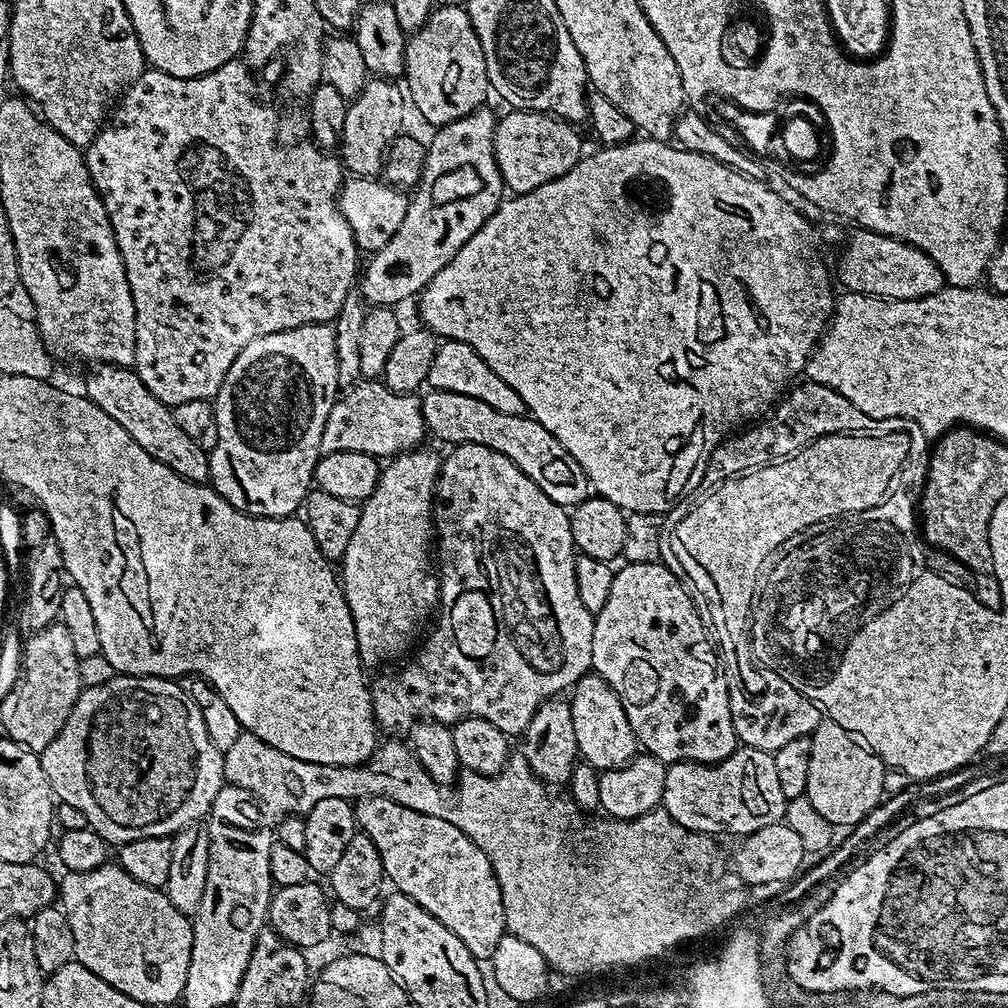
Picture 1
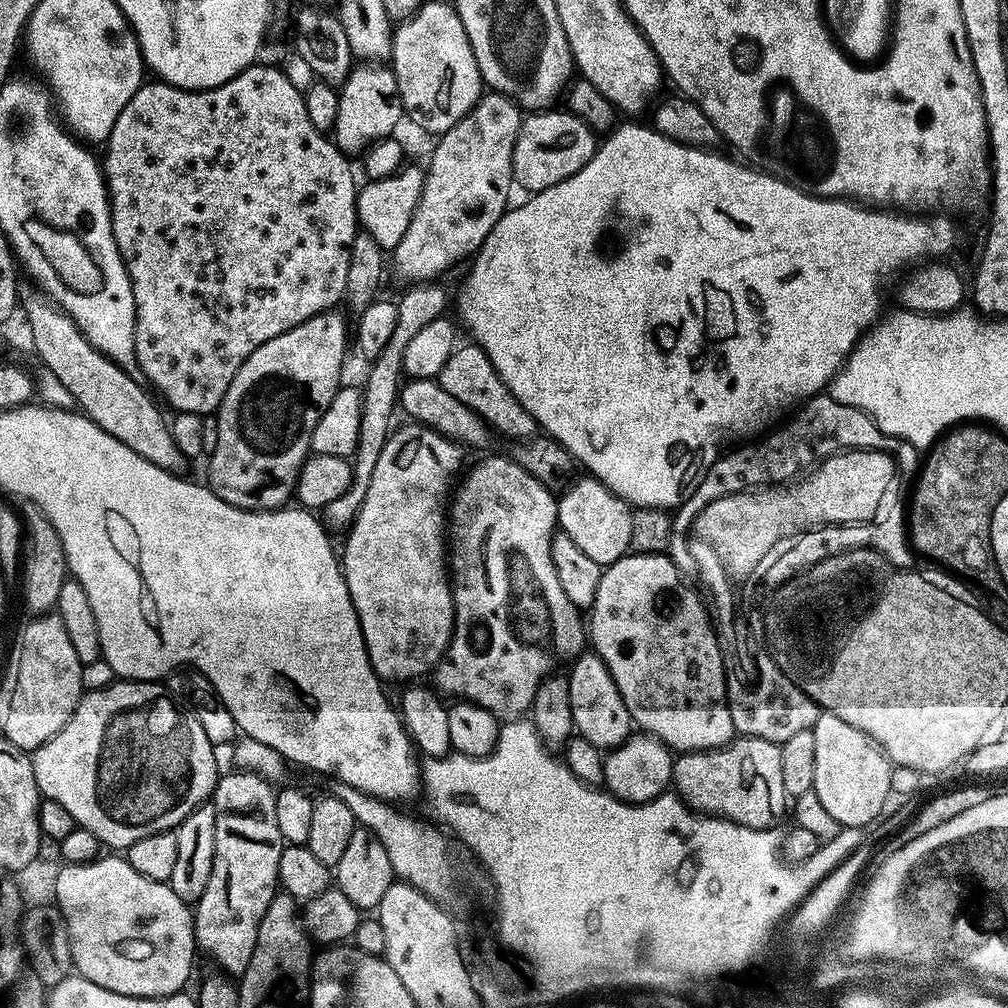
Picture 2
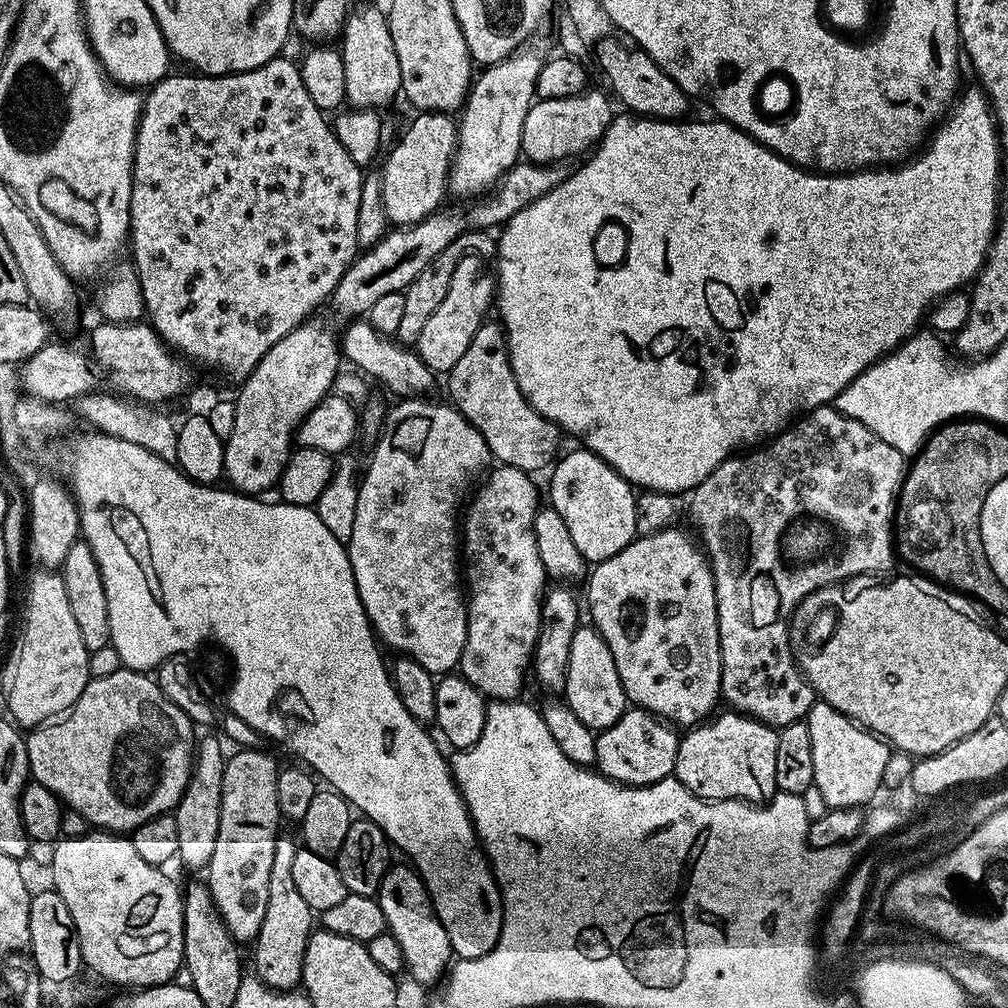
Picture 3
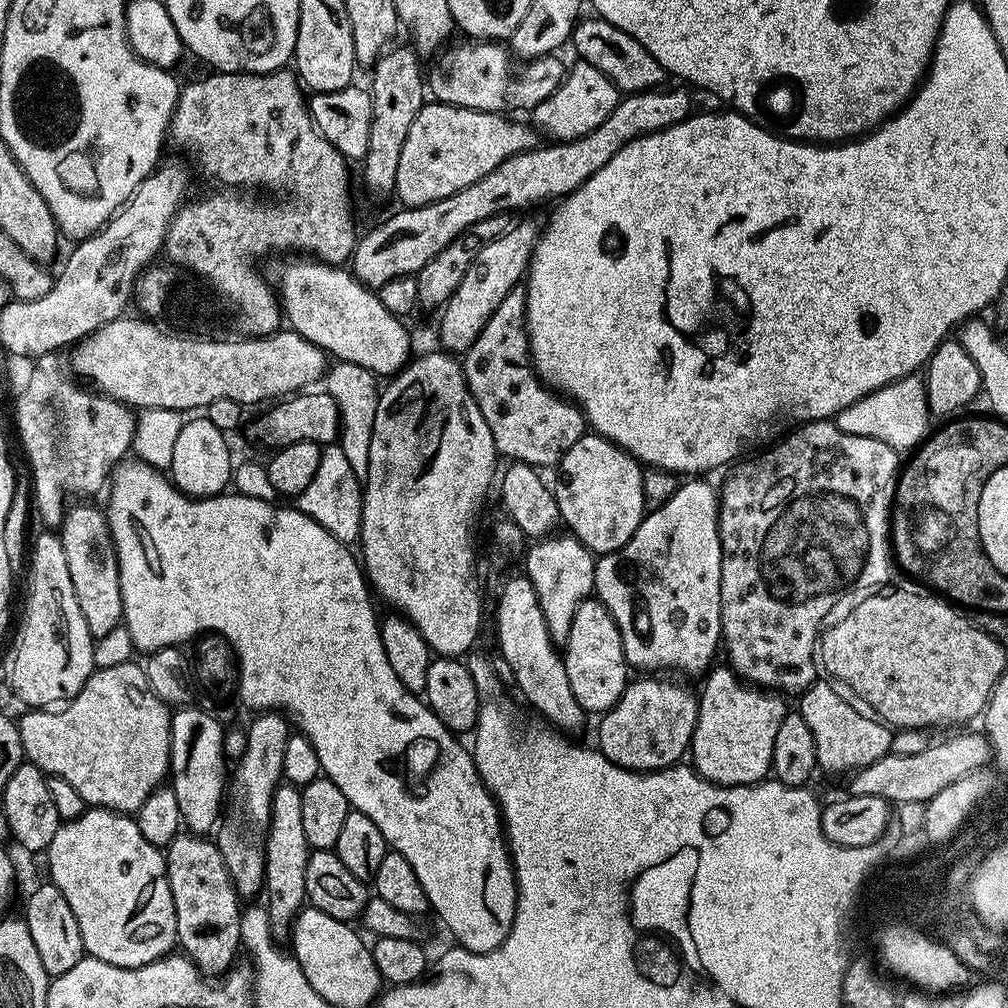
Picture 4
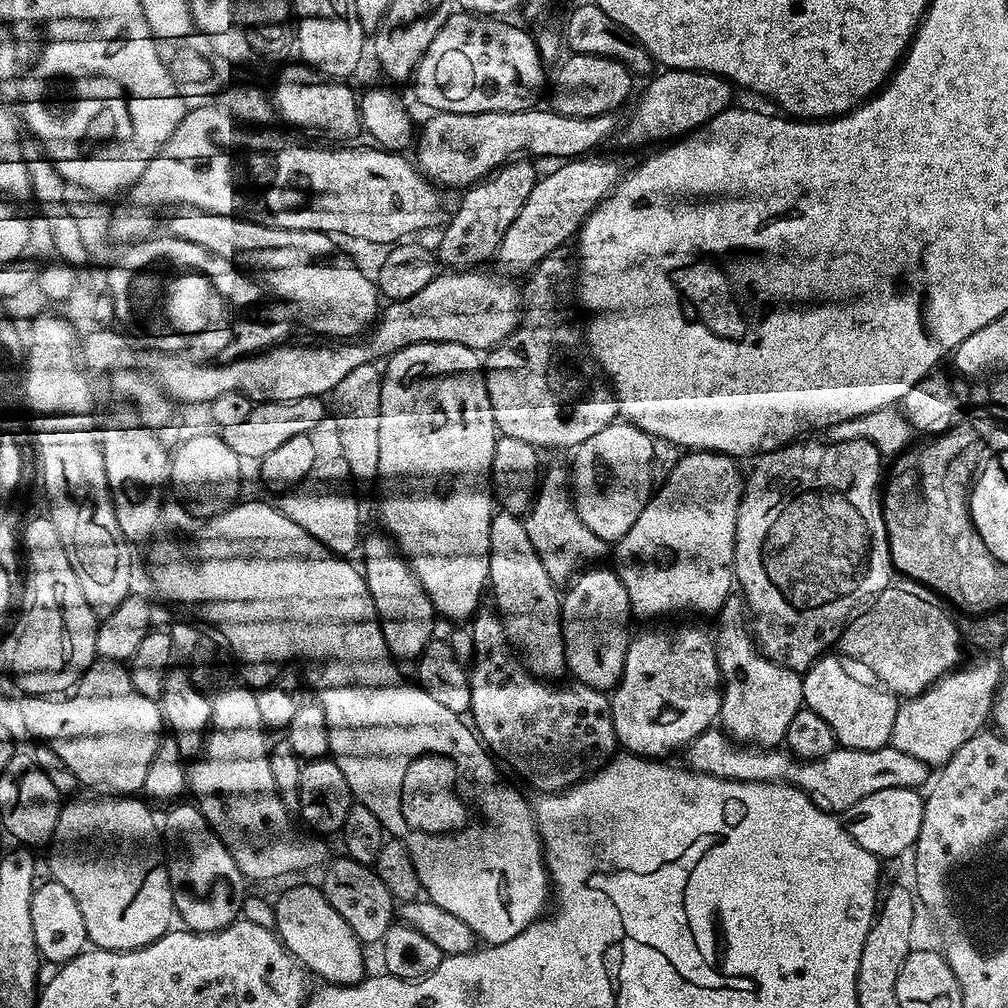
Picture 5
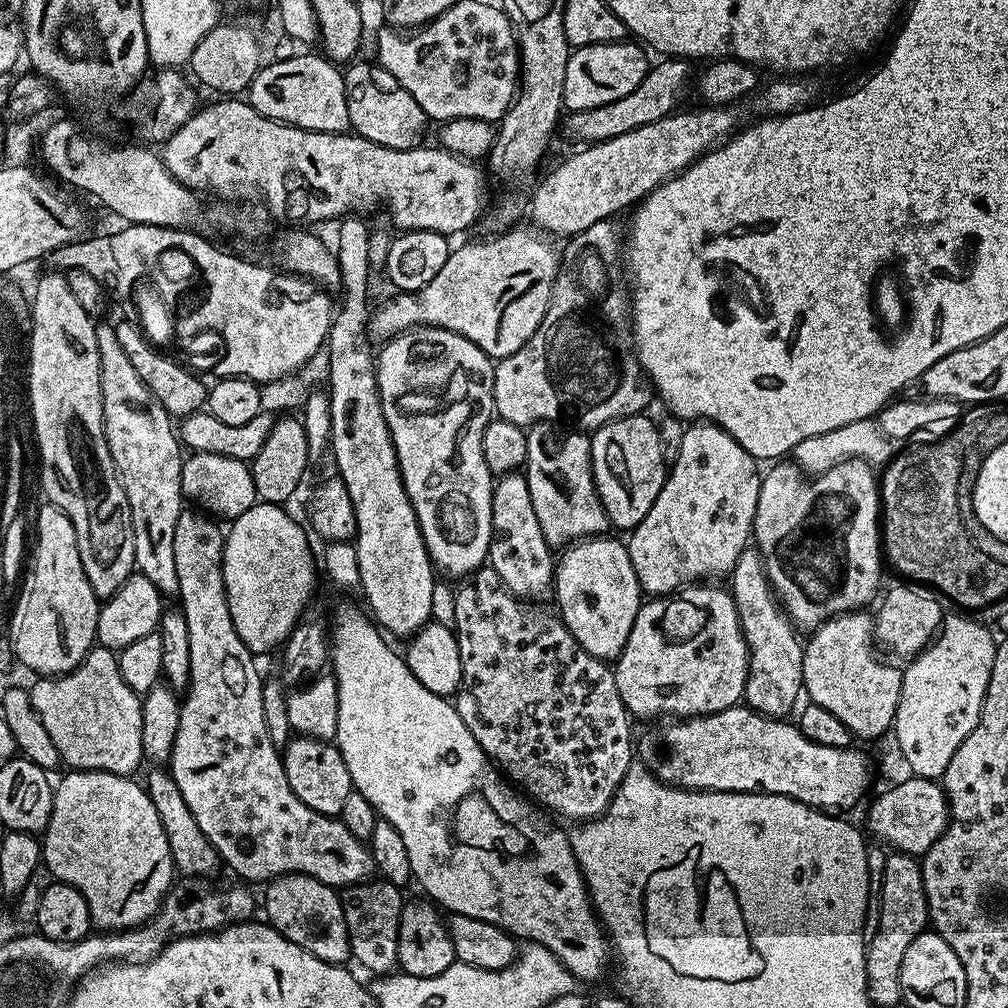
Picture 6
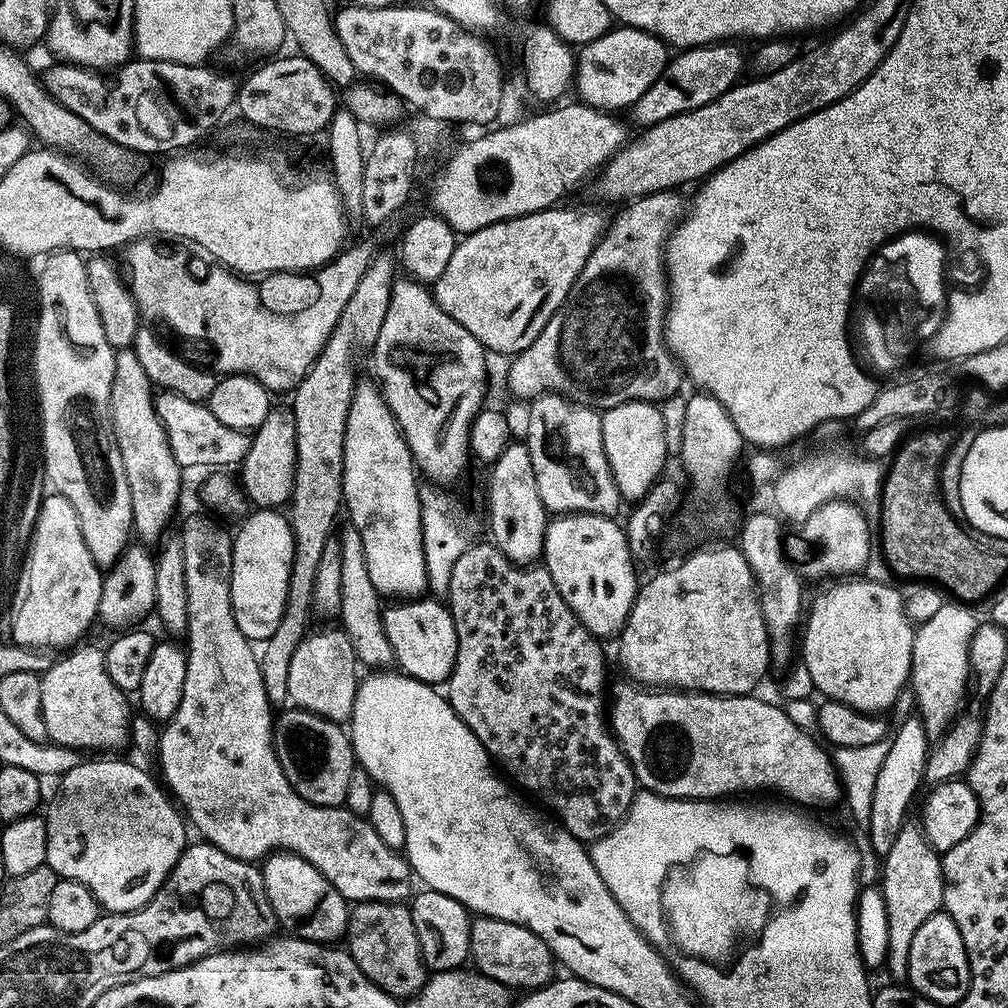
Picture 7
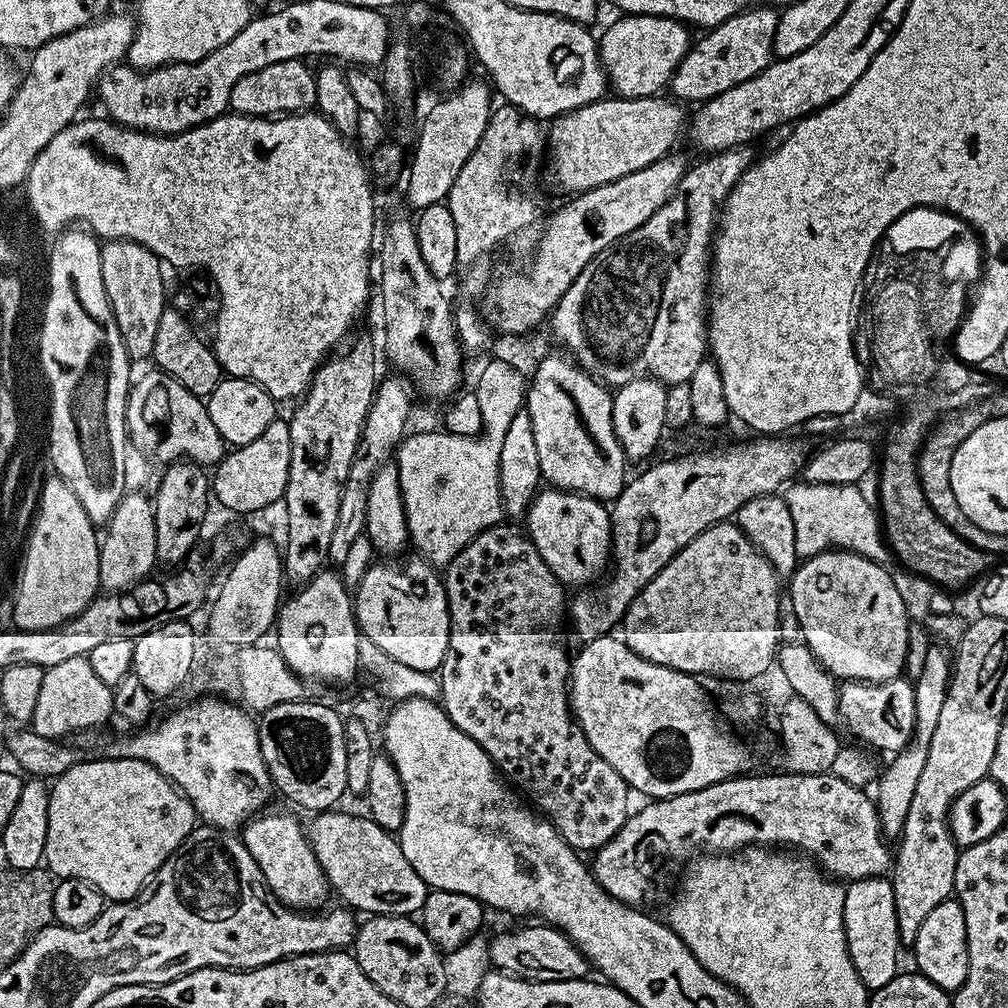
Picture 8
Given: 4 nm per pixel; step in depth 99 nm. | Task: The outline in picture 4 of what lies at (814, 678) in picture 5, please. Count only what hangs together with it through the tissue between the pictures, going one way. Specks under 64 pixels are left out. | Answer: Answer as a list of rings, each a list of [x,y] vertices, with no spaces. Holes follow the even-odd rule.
[[[831,683],[828,684],[811,684],[799,697],[799,714],[806,718],[810,734],[814,734],[817,765],[823,771],[825,768],[828,772],[851,774],[856,769],[865,768],[870,762],[888,755],[894,735],[893,729],[871,715],[863,716],[850,701],[843,700],[831,688]]]

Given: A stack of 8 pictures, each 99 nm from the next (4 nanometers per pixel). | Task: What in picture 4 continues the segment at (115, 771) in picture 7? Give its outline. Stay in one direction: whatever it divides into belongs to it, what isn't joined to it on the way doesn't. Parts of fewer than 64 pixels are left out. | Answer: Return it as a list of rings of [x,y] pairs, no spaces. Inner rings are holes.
[[[89,807],[78,818],[61,823],[47,852],[50,862],[48,876],[51,883],[62,890],[62,898],[70,902],[74,918],[78,918],[78,930],[87,955],[110,962],[110,966],[137,968],[160,960],[177,947],[174,898],[170,894],[164,852],[142,838],[142,830],[138,830],[131,815],[112,812],[109,808]]]

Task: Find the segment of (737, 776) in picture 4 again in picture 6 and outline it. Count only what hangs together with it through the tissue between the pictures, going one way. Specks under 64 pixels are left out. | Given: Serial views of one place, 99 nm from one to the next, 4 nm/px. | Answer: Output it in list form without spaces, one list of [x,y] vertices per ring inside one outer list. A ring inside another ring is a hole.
[[[755,547],[744,549],[730,574],[731,580],[730,591],[748,647],[748,677],[743,703],[763,716],[787,717],[787,712],[797,707],[796,699],[804,692],[804,644],[796,637],[798,634],[792,621],[772,591],[772,584],[764,572],[764,559]]]

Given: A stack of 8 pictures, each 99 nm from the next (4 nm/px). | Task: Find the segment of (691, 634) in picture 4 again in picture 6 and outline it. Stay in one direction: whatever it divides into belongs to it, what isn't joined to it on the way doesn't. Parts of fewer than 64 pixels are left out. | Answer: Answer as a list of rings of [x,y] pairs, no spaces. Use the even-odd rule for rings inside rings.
[[[711,422],[689,423],[682,434],[682,446],[678,446],[678,458],[671,461],[664,478],[662,490],[658,494],[658,498],[654,498],[654,506],[650,506],[650,514],[646,514],[646,518],[642,518],[642,522],[637,528],[631,529],[629,536],[632,537],[627,537],[626,540],[630,562],[634,566],[634,574],[638,574],[641,593],[647,594],[652,598],[666,596],[678,592],[690,584],[708,582],[713,578],[720,578],[716,576],[727,577],[731,574],[738,562],[738,558],[742,555],[744,549],[749,547],[752,540],[752,519],[758,510],[761,479],[761,465],[746,450],[742,450],[742,446],[738,446],[738,442],[734,442],[734,438],[730,438],[730,434],[726,434],[726,430],[722,430],[717,424]]]

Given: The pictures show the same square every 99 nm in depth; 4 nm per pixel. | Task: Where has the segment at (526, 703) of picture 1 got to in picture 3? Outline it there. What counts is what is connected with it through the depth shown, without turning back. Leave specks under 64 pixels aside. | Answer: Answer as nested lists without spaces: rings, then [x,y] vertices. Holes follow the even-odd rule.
[[[496,466],[492,473],[487,473],[488,481],[476,492],[468,513],[462,516],[462,560],[466,565],[466,603],[468,605],[468,625],[466,626],[466,646],[462,650],[462,658],[458,665],[459,675],[464,677],[470,686],[474,686],[489,701],[514,700],[521,694],[524,688],[524,675],[529,675],[532,663],[532,653],[536,651],[536,643],[540,637],[540,603],[544,600],[546,591],[546,573],[542,566],[542,558],[538,558],[538,542],[534,542],[534,518],[536,509],[541,507],[542,500],[536,497],[536,484],[529,473],[509,468],[507,466]]]

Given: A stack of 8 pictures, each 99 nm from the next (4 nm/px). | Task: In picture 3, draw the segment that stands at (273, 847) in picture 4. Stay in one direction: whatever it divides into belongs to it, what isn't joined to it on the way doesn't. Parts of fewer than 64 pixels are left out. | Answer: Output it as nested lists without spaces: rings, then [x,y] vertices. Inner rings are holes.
[[[287,834],[277,839],[274,846],[274,862],[270,865],[270,891],[266,897],[266,918],[262,918],[260,933],[254,941],[256,953],[253,954],[252,960],[256,963],[255,975],[259,976],[260,983],[277,992],[291,992],[303,981],[304,955],[308,937],[314,931],[313,910],[303,901],[290,871],[297,847],[297,841],[292,841]]]

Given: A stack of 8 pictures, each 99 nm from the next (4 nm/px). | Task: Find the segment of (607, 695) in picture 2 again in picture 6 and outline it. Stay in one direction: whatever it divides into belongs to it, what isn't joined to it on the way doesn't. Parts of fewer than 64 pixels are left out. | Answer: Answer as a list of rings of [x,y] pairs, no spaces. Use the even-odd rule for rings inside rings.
[[[611,535],[593,536],[586,540],[577,540],[569,544],[559,553],[554,564],[554,597],[558,615],[570,630],[572,637],[594,658],[605,662],[615,661],[626,646],[626,638],[630,638],[630,630],[634,626],[634,618],[638,618],[638,610],[642,603],[642,593],[638,574],[634,574],[634,566],[630,562],[628,545],[623,539],[611,540]]]

